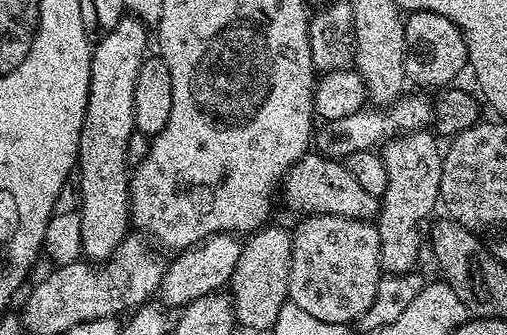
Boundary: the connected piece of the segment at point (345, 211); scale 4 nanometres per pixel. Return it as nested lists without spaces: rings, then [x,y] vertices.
[[[307,151],[290,167],[280,185],[280,200],[294,212],[308,216],[339,216],[349,220],[373,221],[380,207],[379,197],[368,194],[360,182],[356,182],[342,160],[329,159],[317,151]]]

